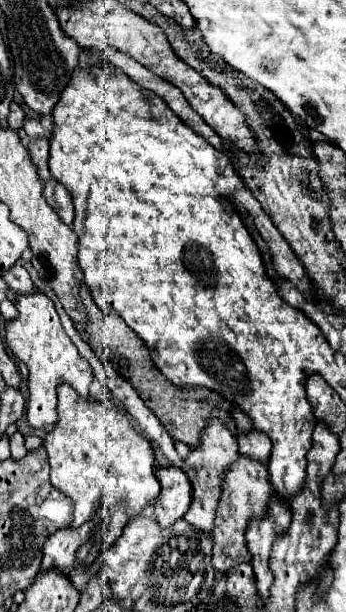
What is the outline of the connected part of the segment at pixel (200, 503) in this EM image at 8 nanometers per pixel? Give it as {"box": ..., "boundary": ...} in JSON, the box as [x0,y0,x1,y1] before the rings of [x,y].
{"box":[184,423,238,531],"boundary":[[[208,423],[206,431],[202,433],[202,443],[198,443],[198,447],[190,449],[190,455],[184,459],[184,473],[188,475],[190,483],[192,483],[192,503],[190,509],[186,511],[184,519],[200,529],[200,531],[212,531],[214,527],[214,517],[216,517],[216,507],[222,495],[222,479],[226,473],[226,467],[230,463],[234,463],[238,459],[238,443],[236,437],[230,435],[230,431],[224,427],[224,423]]]}

